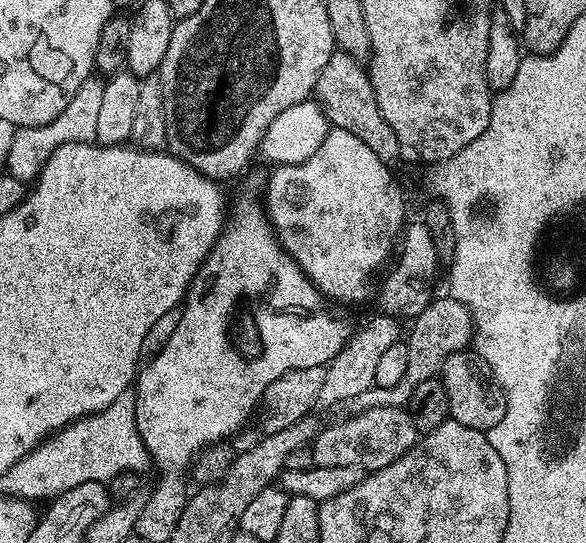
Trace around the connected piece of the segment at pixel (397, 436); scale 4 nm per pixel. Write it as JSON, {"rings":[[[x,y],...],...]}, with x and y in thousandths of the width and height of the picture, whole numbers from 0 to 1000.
{"rings":[[[689,750],[625,753],[609,764],[587,768],[582,779],[555,785],[532,810],[531,851],[541,860],[563,856],[611,856],[623,871],[650,867],[659,856],[679,849],[713,812],[706,775]]]}

